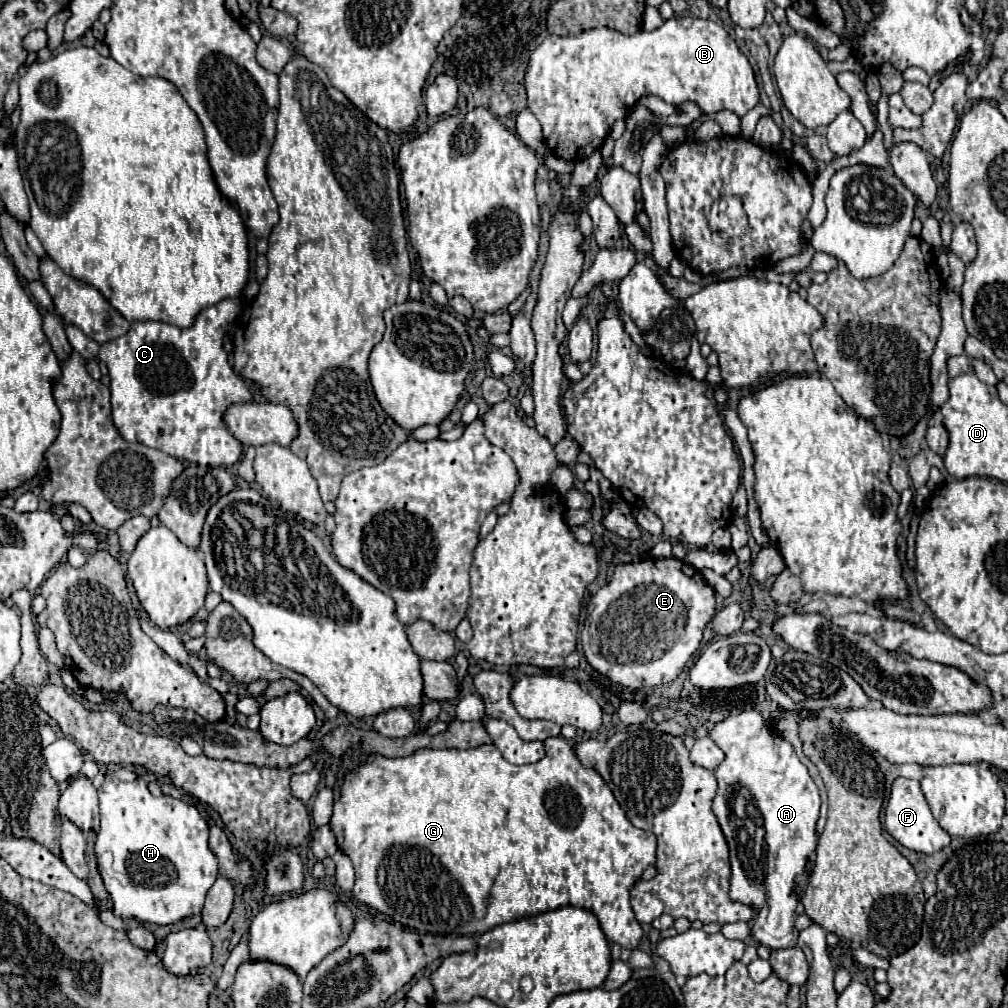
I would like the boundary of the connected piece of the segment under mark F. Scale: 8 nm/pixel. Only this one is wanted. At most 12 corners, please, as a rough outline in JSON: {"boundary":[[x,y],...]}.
{"boundary":[[892,782],[884,828],[902,846],[934,854],[950,844],[920,790]]}

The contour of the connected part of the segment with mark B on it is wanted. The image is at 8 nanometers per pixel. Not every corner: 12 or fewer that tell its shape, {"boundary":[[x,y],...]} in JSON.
{"boundary":[[724,26],[548,36],[526,70],[548,148],[586,158],[654,94],[760,102]]}

